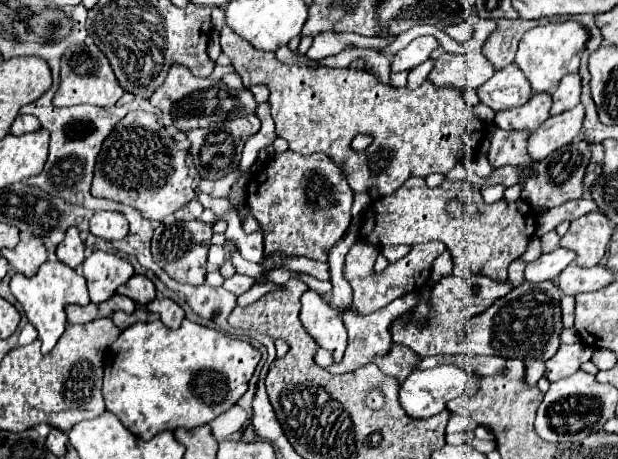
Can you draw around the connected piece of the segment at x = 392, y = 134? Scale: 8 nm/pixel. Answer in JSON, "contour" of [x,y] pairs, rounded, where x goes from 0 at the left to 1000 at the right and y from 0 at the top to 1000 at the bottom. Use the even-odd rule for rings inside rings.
{"contour":[[[362,57],[356,70],[359,113],[375,131],[382,157],[392,166],[395,187],[430,183],[437,192],[437,240],[443,257],[445,288],[466,309],[468,325],[492,340],[505,331],[528,331],[540,353],[547,353],[563,388],[563,401],[573,418],[608,414],[615,427],[641,418],[660,388],[712,375],[725,379],[764,322],[772,325],[783,296],[783,266],[764,244],[751,222],[748,200],[731,187],[706,187],[699,174],[689,174],[676,192],[663,196],[660,187],[641,192],[615,179],[595,153],[570,148],[498,148],[498,144],[466,144],[456,139],[443,113],[427,113],[411,105],[392,78],[385,78],[372,57]],[[579,292],[602,296],[602,314],[576,331],[566,309]]]}

